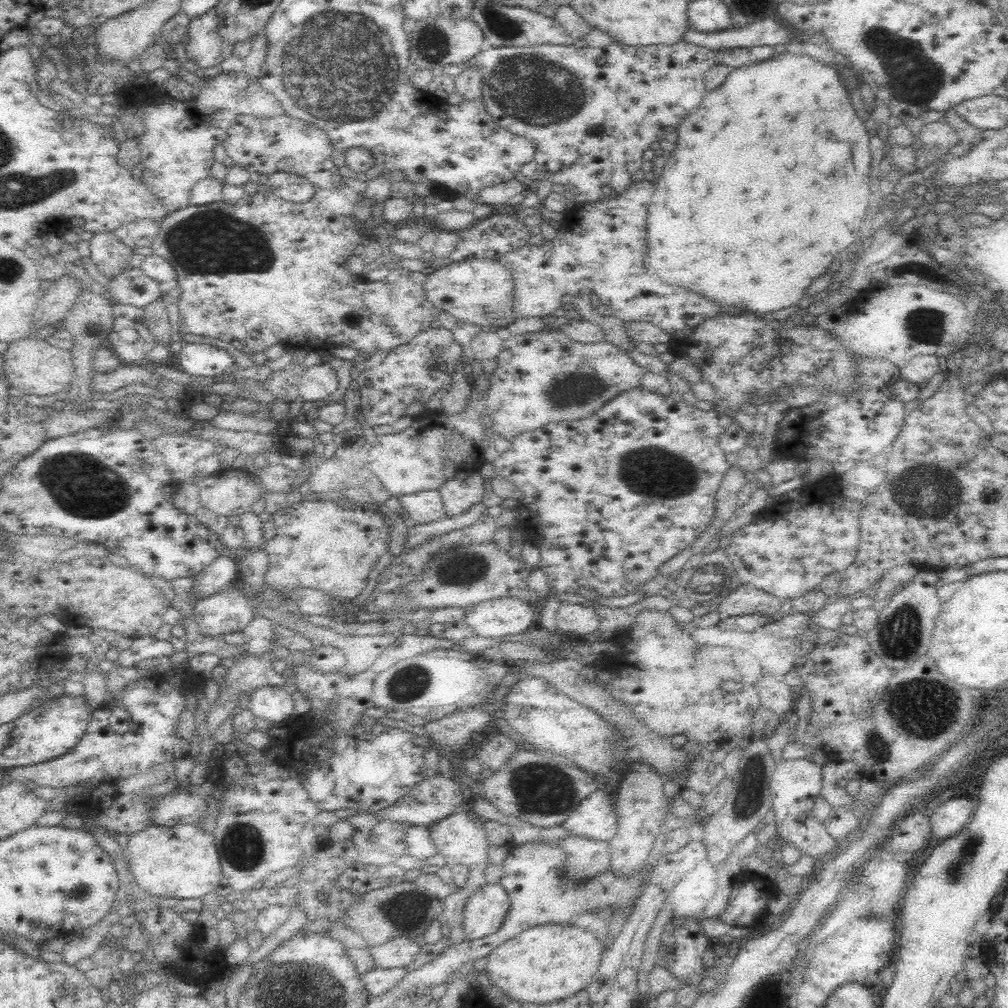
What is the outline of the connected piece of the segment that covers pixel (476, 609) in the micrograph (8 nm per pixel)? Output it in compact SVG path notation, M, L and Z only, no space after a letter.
M498 598L467 608L464 621L478 637L492 637L501 640L504 636L525 632L542 618L542 614L531 604L525 604L522 600L512 598Z

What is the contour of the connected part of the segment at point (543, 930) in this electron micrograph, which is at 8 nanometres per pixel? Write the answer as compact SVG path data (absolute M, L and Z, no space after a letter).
M582 922L548 923L528 928L498 945L481 966L494 986L505 992L508 998L548 1006L585 989L598 972L605 949L606 946L588 932Z

